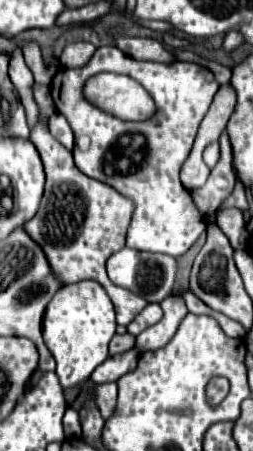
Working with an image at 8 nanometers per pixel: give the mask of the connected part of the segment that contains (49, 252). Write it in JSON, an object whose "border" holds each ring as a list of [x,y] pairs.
{"border":[[[38,125],[30,133],[30,141],[36,145],[46,173],[46,189],[40,201],[38,213],[22,225],[22,229],[42,247],[54,277],[62,285],[78,281],[96,281],[104,287],[116,309],[116,323],[128,325],[148,303],[130,293],[128,289],[116,287],[106,275],[106,259],[126,245],[126,229],[132,219],[134,203],[120,195],[116,189],[102,181],[86,177],[72,159],[72,153],[60,145],[46,127]]]}

